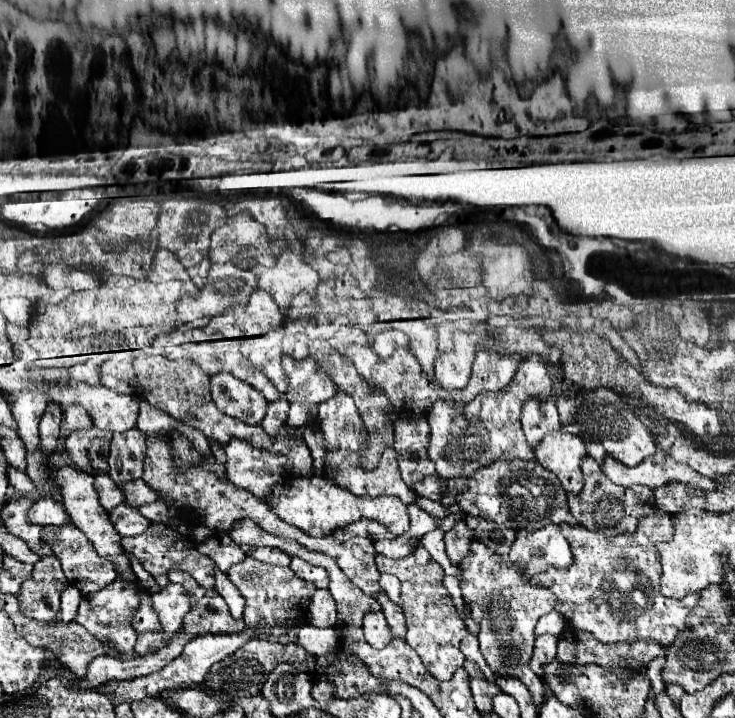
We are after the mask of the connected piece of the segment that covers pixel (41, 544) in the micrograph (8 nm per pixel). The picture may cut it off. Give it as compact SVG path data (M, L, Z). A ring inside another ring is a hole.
M20 496L20 498L14 498L10 500L4 510L2 510L2 520L6 524L6 530L22 540L28 542L28 546L40 554L40 556L50 556L52 550L50 546L44 542L42 538L42 530L46 526L38 526L38 524L32 524L28 520L28 510L32 508L34 500L26 498L26 496Z

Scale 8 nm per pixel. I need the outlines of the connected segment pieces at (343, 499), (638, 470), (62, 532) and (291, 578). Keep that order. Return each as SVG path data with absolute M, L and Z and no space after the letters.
M310 476L310 478L294 478L282 486L274 486L274 494L268 498L268 504L274 508L274 512L288 524L300 528L308 536L314 538L326 538L332 536L338 528L346 528L354 520L368 518L376 520L382 526L386 526L394 534L404 534L410 528L406 504L400 498L386 496L386 498L358 498L350 494L348 490L336 486L330 478L324 476Z
M658 450L652 458L642 460L638 466L624 466L618 460L614 460L612 456L606 458L604 466L602 466L604 474L620 484L620 486L634 486L634 484L646 484L652 490L668 484L668 482L682 482L690 488L698 488L698 490L716 490L716 482L702 478L696 470L692 470L686 464L676 462L674 458L670 458L670 454Z
M66 524L66 526L48 526L46 528L46 542L52 546L54 556L62 562L62 570L68 578L68 582L72 586L76 586L82 594L90 594L90 592L98 592L104 586L108 586L110 582L114 582L118 578L116 566L112 560L100 558L94 550L94 546L90 544L90 540L82 534L82 530L78 530L74 524Z
M246 556L246 560L240 562L238 566L232 566L228 578L246 600L244 608L246 626L256 630L272 630L276 626L286 626L290 616L292 614L298 616L306 606L306 602L316 592L316 586L310 586L310 582L302 582L290 568L262 564L250 556Z

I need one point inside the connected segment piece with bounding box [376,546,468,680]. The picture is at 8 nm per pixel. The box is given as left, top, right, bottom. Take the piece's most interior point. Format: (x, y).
(435, 630)

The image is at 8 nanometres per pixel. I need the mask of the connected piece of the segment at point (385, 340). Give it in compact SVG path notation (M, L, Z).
M396 330L378 334L376 340L374 340L374 344L372 344L374 352L376 352L382 360L390 358L390 354L392 354L398 346L408 346L408 338L406 338L402 332L396 332Z

